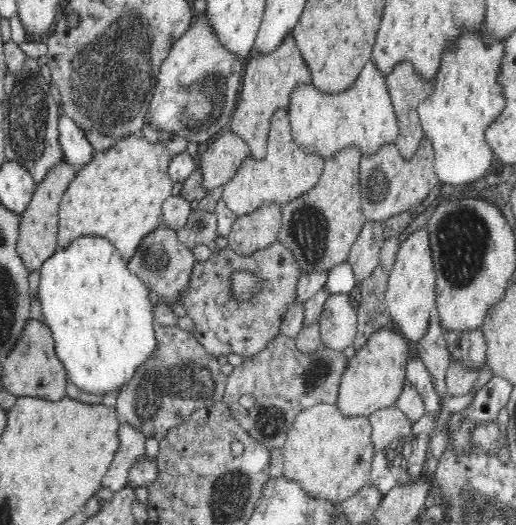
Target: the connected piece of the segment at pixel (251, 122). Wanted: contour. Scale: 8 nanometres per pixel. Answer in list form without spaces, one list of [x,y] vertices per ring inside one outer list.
[[[292,35],[273,51],[269,55],[258,52],[246,62],[241,94],[228,127],[249,145],[252,158],[257,160],[267,154],[270,120],[275,111],[279,108],[288,110],[291,92],[297,88],[297,84],[311,84],[311,72],[305,60],[301,58],[301,52]]]

